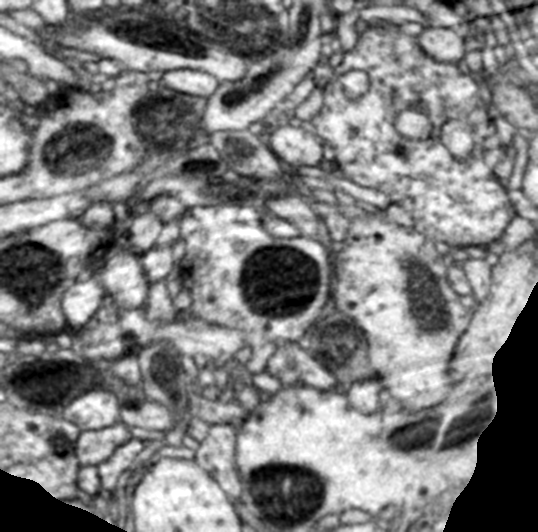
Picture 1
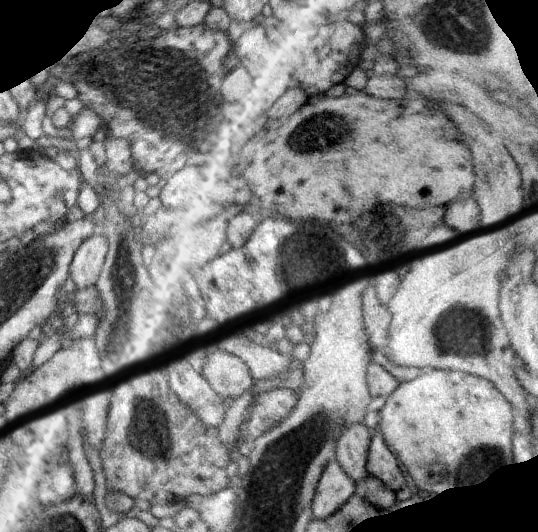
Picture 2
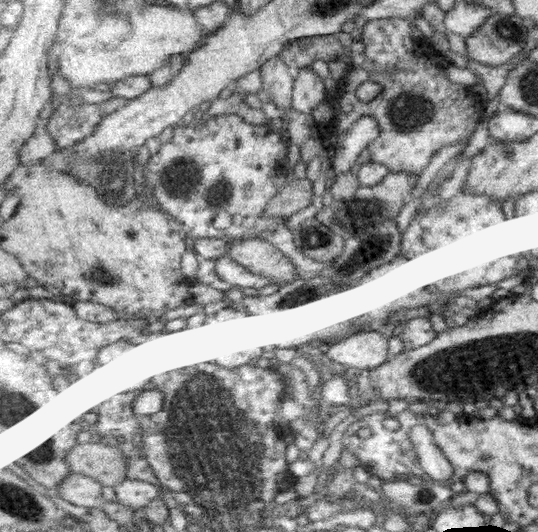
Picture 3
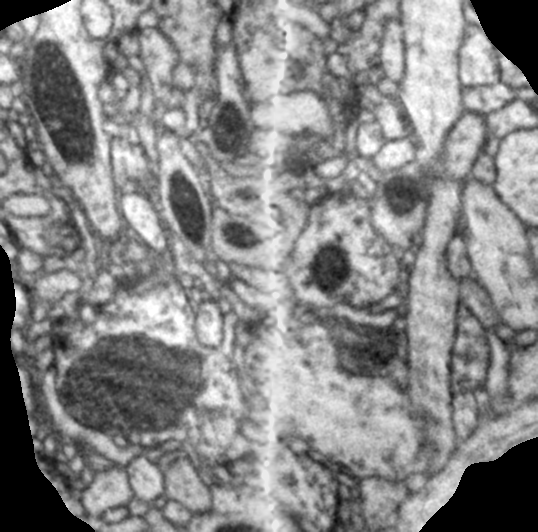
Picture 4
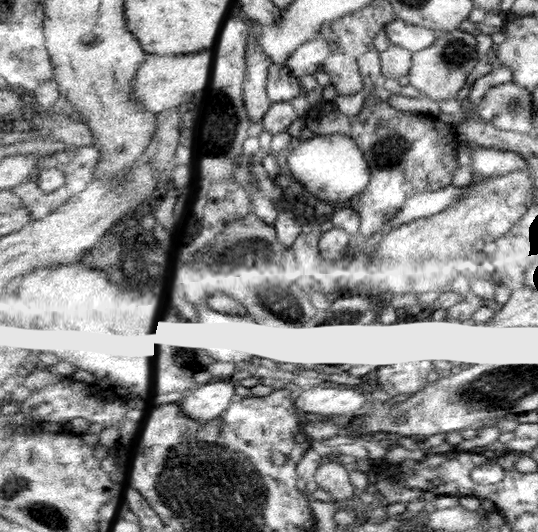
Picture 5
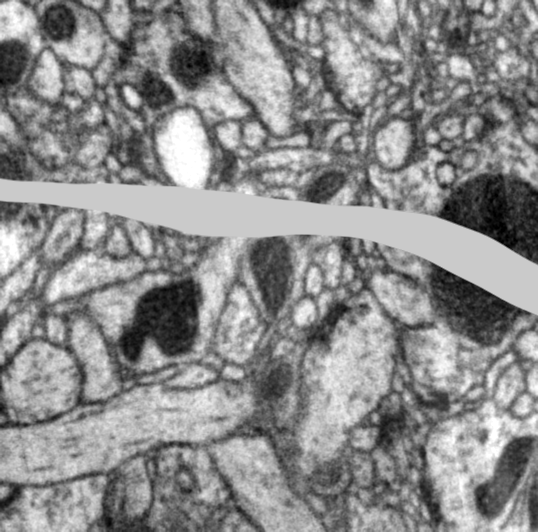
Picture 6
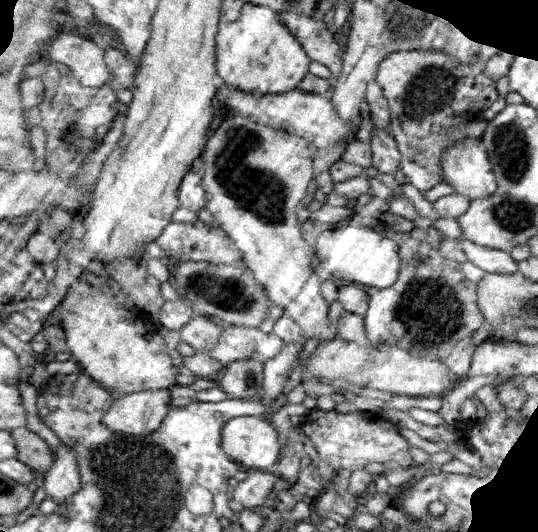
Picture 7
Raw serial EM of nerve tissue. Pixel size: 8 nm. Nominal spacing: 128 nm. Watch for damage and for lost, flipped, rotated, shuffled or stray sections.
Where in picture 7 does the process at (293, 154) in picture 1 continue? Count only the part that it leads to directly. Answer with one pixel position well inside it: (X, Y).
(141, 414)

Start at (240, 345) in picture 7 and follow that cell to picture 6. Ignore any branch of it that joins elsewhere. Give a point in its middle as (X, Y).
(331, 255)

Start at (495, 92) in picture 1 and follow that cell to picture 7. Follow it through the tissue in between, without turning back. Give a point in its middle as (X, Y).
(34, 451)

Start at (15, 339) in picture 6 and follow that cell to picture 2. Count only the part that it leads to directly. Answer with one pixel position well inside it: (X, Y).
(379, 464)

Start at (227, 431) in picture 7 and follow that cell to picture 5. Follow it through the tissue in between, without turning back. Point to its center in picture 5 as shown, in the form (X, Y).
(335, 402)

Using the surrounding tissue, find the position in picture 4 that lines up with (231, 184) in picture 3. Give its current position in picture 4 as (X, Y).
(331, 254)

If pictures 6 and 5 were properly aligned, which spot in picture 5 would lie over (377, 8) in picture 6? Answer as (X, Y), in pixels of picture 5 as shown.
(487, 392)

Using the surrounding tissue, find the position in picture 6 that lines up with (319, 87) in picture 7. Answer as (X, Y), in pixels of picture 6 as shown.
(53, 317)

